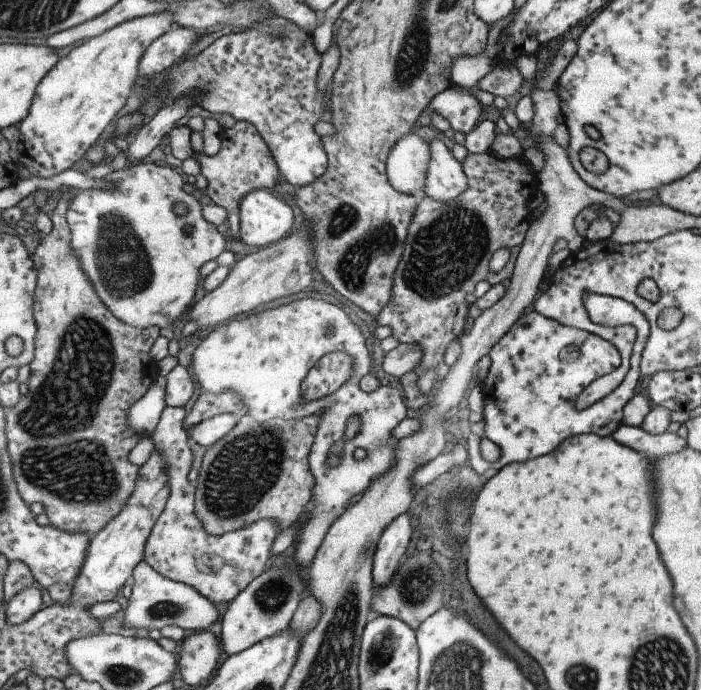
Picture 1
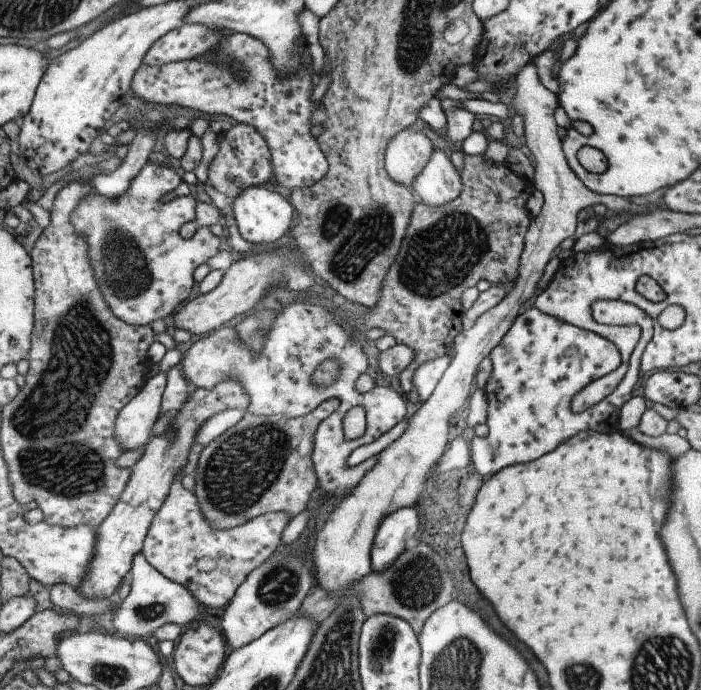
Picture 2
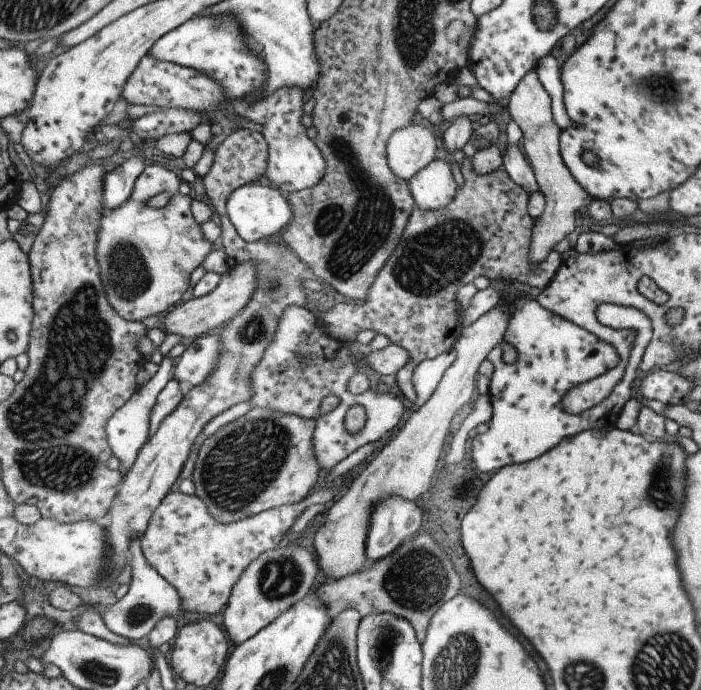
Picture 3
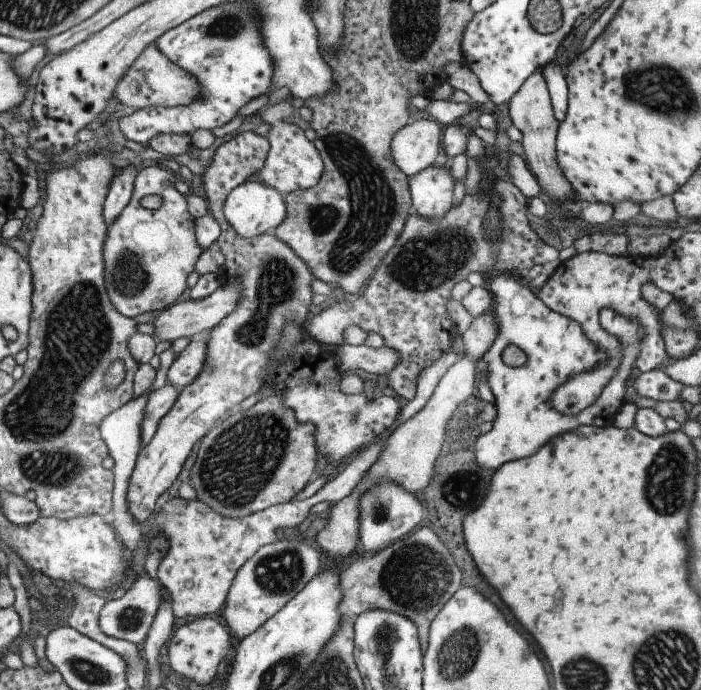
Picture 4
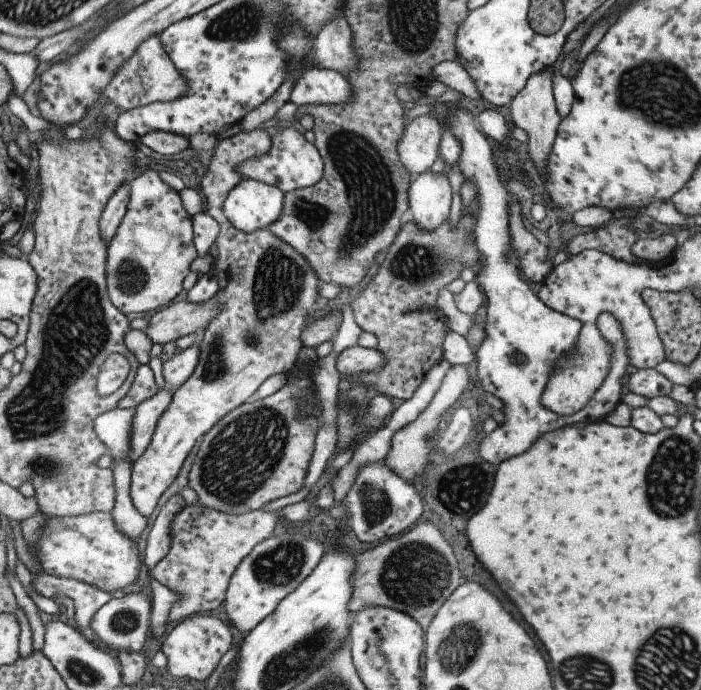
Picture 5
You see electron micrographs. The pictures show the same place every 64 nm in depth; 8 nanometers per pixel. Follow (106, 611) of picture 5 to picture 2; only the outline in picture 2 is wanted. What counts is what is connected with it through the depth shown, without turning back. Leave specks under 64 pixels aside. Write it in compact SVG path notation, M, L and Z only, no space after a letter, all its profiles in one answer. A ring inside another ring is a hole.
M166 372L152 375L143 388L117 412L113 422L113 438L125 452L141 448L150 439L159 416ZM141 553L133 556L128 574L131 578L129 579L127 596L123 600L114 601L111 604L113 612L111 624L113 624L115 632L118 632L121 637L132 636L132 639L146 639L164 624L180 626L191 623L193 625L205 619L204 617L207 615L206 608L203 608L187 592L187 588L183 588L179 583L175 583L159 574L152 566L149 566Z

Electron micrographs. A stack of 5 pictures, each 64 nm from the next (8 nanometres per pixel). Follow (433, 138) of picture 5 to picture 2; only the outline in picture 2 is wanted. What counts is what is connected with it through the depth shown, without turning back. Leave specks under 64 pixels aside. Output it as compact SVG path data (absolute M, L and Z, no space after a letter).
M411 128L401 130L391 138L385 148L385 172L393 182L409 188L413 178L417 178L423 170L431 152L433 146L423 132Z

